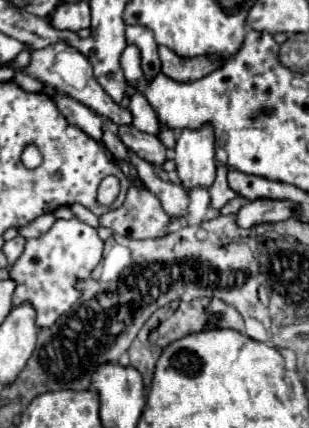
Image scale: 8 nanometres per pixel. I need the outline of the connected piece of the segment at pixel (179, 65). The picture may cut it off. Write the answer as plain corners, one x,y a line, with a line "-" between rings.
159,46
159,60
161,70
165,76
177,80
177,82
193,82
209,72
217,70
221,64
213,56
201,56
201,58
179,58
175,52
171,52
165,46

